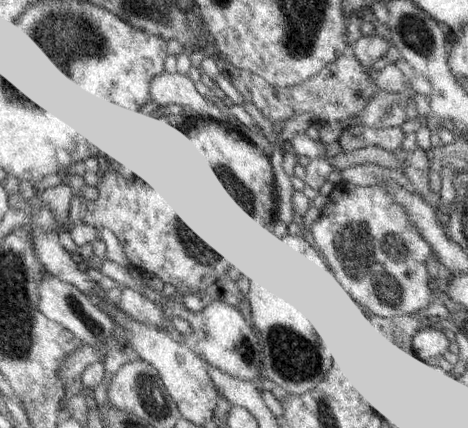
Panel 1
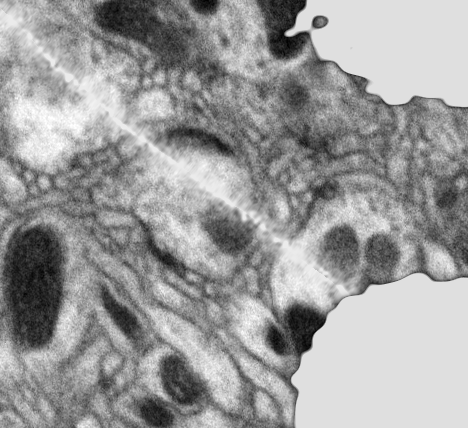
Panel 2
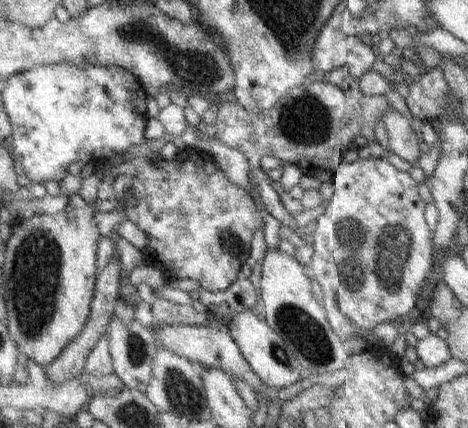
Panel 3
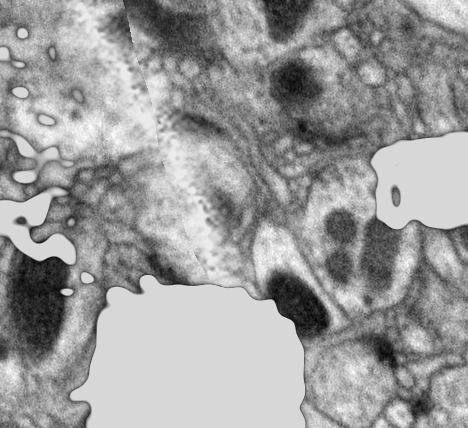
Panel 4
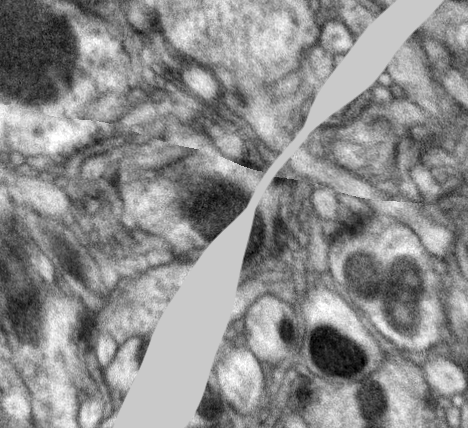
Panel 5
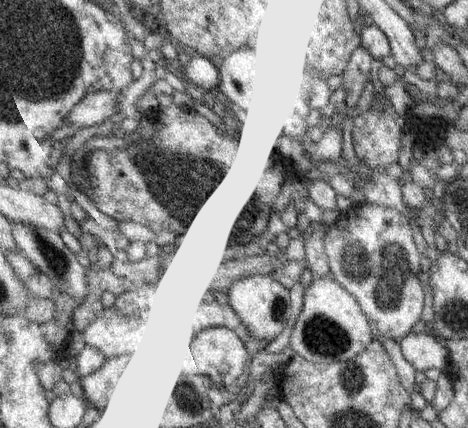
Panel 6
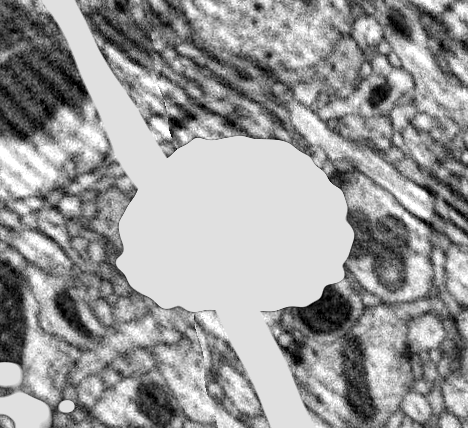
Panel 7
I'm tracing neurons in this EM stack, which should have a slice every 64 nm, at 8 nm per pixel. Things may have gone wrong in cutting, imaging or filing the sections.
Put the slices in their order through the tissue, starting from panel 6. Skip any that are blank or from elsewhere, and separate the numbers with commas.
6, 5, 7, 1, 2, 4, 3

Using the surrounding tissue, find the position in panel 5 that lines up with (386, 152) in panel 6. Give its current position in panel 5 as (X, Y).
(374, 165)

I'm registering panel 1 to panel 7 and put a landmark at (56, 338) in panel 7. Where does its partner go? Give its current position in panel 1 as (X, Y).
(59, 326)

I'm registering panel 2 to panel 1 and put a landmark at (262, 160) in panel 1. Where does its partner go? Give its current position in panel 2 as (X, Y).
(245, 169)

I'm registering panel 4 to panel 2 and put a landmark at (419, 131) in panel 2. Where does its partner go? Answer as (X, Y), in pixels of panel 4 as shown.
(418, 115)

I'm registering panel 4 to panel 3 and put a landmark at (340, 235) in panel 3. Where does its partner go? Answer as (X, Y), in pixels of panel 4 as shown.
(332, 227)

